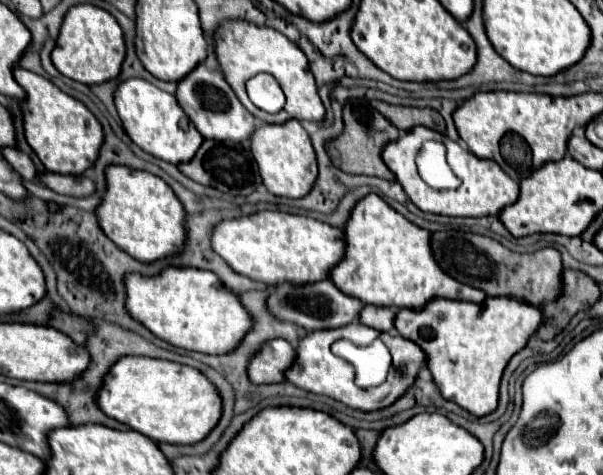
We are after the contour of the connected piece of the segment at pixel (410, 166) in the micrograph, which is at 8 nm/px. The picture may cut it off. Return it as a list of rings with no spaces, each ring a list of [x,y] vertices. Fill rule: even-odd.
[[[413,127],[413,131],[403,133],[399,139],[393,143],[387,143],[381,153],[385,165],[393,171],[395,179],[403,187],[405,195],[421,209],[427,213],[437,213],[437,215],[449,215],[449,217],[483,217],[483,215],[499,215],[499,211],[511,203],[517,201],[519,195],[519,183],[513,181],[495,161],[491,159],[479,159],[475,157],[469,149],[461,147],[459,143],[451,141],[447,135],[437,133],[427,127]],[[423,141],[441,141],[447,147],[447,157],[451,169],[461,177],[461,187],[455,191],[435,191],[423,183],[423,179],[417,173],[415,167],[415,155],[421,147]]]

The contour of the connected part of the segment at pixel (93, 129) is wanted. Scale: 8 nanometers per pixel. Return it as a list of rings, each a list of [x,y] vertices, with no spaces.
[[[21,67],[13,69],[13,77],[27,93],[27,97],[21,101],[25,139],[31,145],[31,149],[37,153],[45,169],[61,175],[85,173],[97,159],[99,147],[103,143],[101,123],[81,101],[69,97],[45,77],[35,75]]]

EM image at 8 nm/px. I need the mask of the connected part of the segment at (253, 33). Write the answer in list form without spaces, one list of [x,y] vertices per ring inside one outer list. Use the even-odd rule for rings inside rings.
[[[243,19],[221,23],[221,27],[217,27],[217,35],[213,35],[213,51],[215,51],[217,63],[227,79],[227,83],[231,85],[231,89],[235,91],[239,101],[245,105],[245,109],[251,111],[257,119],[261,119],[265,123],[283,123],[287,119],[321,121],[325,117],[325,107],[317,95],[317,85],[315,85],[315,79],[307,67],[307,57],[283,33],[279,33],[271,27],[253,25]],[[257,73],[273,75],[287,97],[285,107],[275,115],[269,115],[269,113],[257,109],[251,103],[251,99],[247,97],[245,83],[251,77],[255,77]]]

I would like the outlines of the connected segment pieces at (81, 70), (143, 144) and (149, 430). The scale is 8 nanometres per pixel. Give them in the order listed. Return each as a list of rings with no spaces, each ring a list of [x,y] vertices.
[[[75,5],[67,11],[63,19],[51,59],[53,59],[53,65],[59,69],[59,73],[73,81],[79,81],[85,85],[105,83],[119,75],[121,63],[125,59],[123,31],[117,25],[115,17],[105,9],[99,9],[95,5]]]
[[[127,79],[115,89],[113,99],[115,99],[115,107],[117,107],[117,113],[121,117],[125,133],[145,153],[177,165],[177,163],[193,159],[193,155],[201,147],[203,137],[197,133],[197,129],[189,125],[185,131],[181,127],[185,113],[177,105],[175,97],[171,93],[157,89],[153,83],[149,83],[145,79]]]
[[[121,357],[103,377],[95,403],[107,415],[157,443],[201,441],[221,417],[221,399],[207,377],[187,365],[151,359]]]

